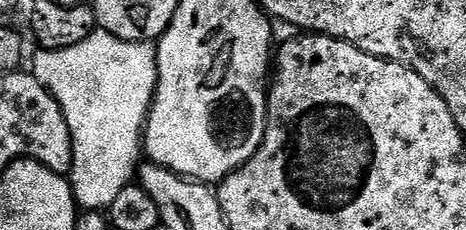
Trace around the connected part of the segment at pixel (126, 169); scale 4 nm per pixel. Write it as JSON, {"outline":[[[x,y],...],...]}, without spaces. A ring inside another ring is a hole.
{"outline":[[[102,29],[86,36],[82,44],[61,50],[37,49],[30,72],[47,88],[66,116],[72,137],[72,194],[81,211],[107,211],[122,192],[133,185],[142,162],[142,139],[152,95],[156,93],[156,46],[151,42],[127,42]]]}

